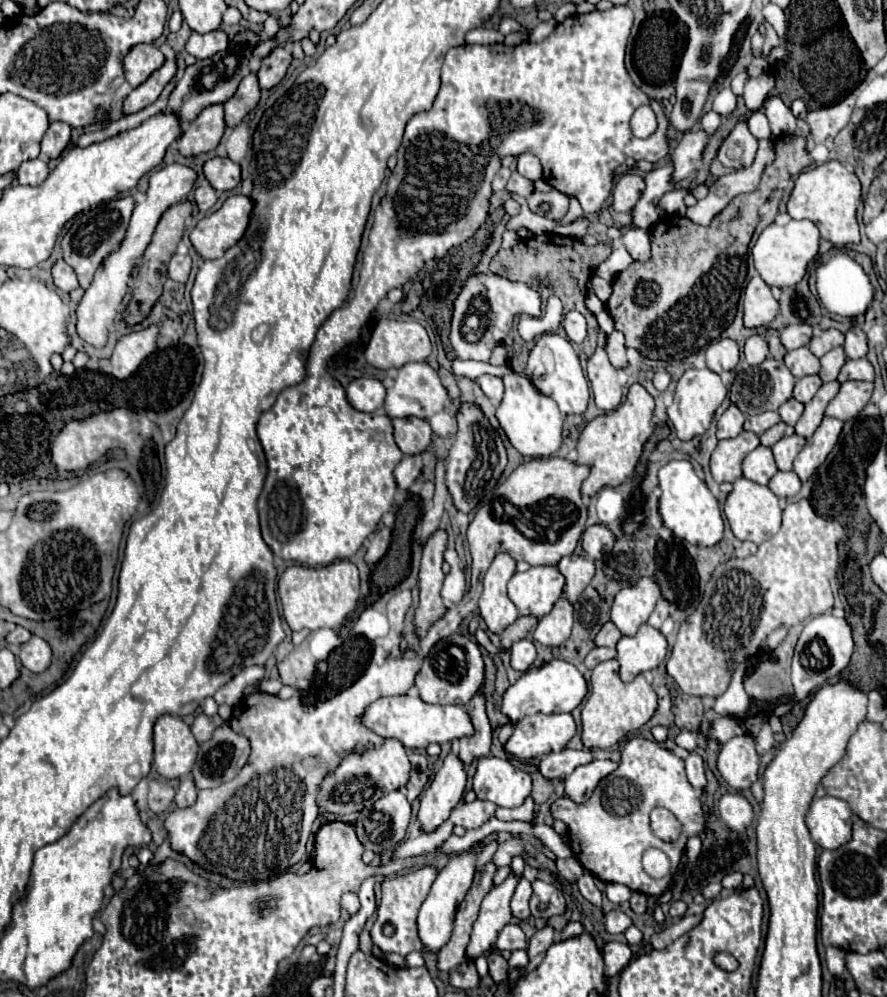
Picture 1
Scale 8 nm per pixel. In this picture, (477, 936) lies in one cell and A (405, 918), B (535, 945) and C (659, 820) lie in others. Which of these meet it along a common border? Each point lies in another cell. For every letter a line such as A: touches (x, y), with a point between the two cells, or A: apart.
A: apart
B: apart
C: apart

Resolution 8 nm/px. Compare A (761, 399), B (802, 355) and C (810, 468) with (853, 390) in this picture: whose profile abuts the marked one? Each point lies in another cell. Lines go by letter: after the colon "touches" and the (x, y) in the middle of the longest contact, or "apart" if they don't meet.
A: apart
B: apart
C: touches (835, 418)

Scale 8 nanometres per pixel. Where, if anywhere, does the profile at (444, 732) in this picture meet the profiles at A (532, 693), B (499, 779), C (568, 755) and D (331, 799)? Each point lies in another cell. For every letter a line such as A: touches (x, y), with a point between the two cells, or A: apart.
A: apart
B: apart
C: apart
D: touches (399, 741)

